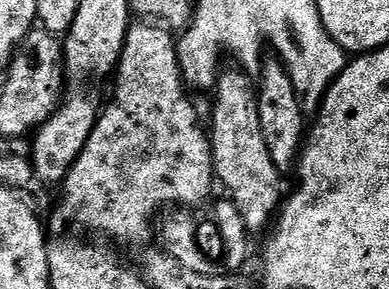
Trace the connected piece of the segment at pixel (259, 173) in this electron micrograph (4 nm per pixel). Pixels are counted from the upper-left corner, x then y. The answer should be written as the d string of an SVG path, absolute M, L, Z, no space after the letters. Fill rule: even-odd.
M233 65L230 71L222 70L217 77L213 99L213 173L218 184L229 190L228 198L239 209L247 229L251 233L268 232L282 206L281 179L283 173L271 161L271 149L263 141L263 129L259 126L257 87L250 72Z

